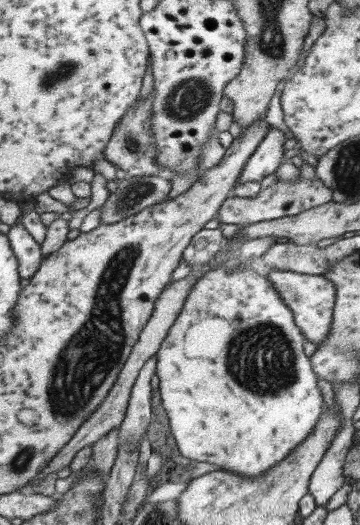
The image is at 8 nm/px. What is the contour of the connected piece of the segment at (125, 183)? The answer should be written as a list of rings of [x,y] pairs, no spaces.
[[[126,176],[117,180],[116,192],[111,192],[102,206],[101,224],[122,222],[145,208],[164,201],[170,192],[168,176]]]

